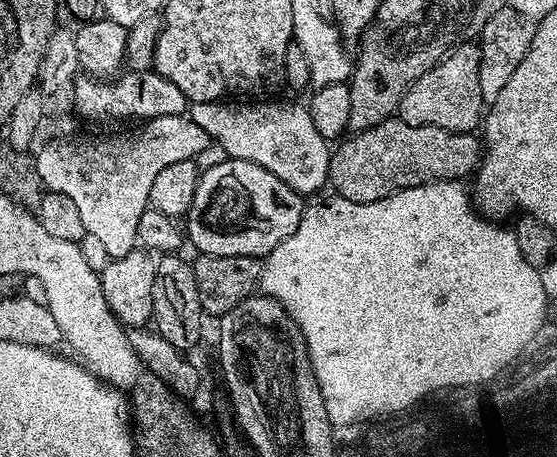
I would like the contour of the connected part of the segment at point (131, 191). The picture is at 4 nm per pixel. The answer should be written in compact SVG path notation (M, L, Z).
M189 114L161 115L135 127L138 127L135 131L110 135L107 139L54 139L44 144L36 154L36 167L43 188L72 197L72 202L80 208L80 217L84 217L87 234L101 241L111 260L123 259L139 246L138 226L142 215L151 206L150 194L156 185L156 177L160 177L168 165L194 159L208 144L204 129L196 125Z

